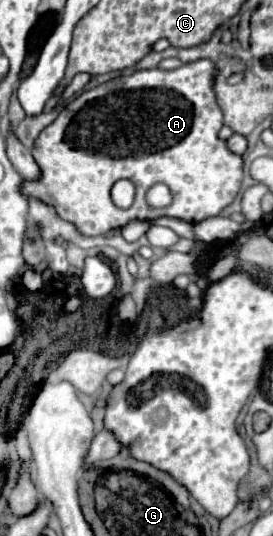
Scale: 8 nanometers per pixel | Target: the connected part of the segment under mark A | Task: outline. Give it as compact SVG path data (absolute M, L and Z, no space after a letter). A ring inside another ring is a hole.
M209 59L185 63L177 69L141 69L129 77L111 79L91 91L83 91L71 103L67 103L57 119L45 127L31 149L35 163L41 169L41 177L23 179L25 195L43 201L53 207L63 221L69 221L85 237L105 235L113 229L125 227L129 221L153 221L157 217L177 217L189 223L203 221L219 215L239 193L243 179L243 161L231 153L217 137L223 127L223 115L217 107L213 93L215 65ZM117 179L131 179L137 193L129 209L119 209L109 197L109 189ZM157 183L165 183L173 195L171 205L155 209L149 205L147 215L147 189Z

